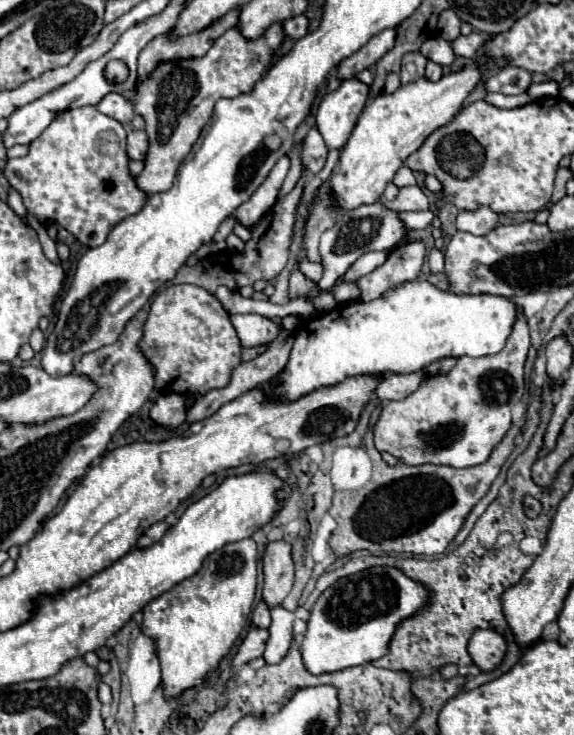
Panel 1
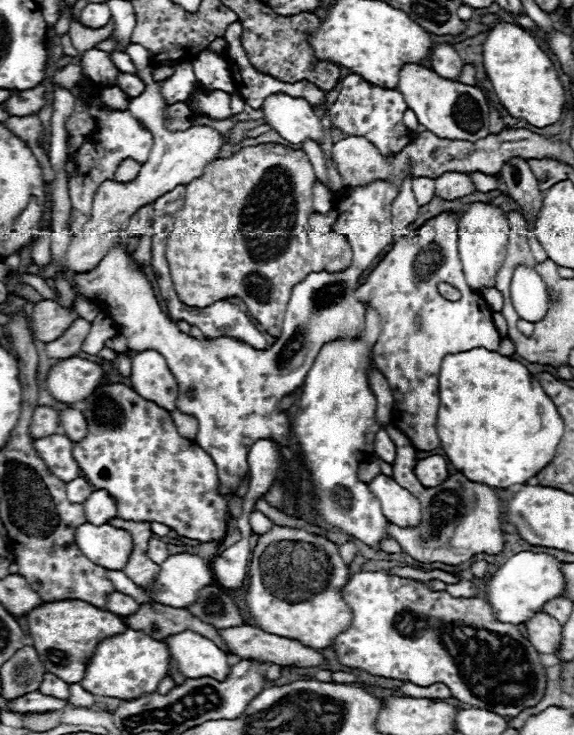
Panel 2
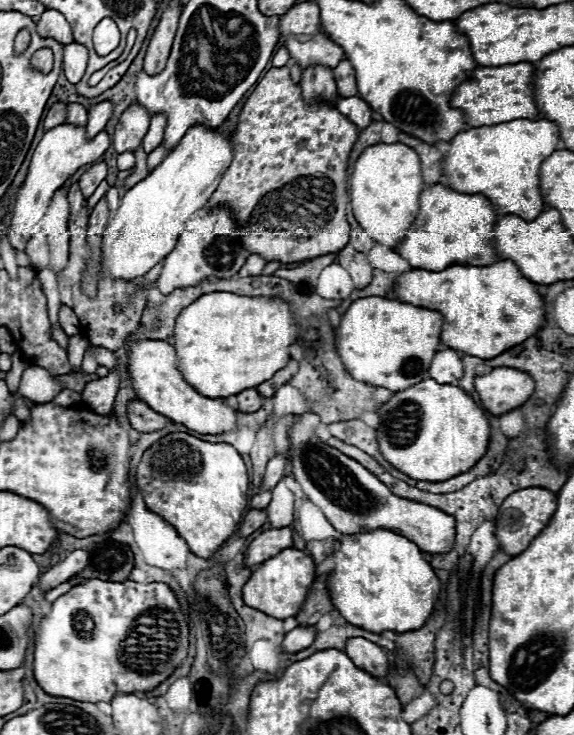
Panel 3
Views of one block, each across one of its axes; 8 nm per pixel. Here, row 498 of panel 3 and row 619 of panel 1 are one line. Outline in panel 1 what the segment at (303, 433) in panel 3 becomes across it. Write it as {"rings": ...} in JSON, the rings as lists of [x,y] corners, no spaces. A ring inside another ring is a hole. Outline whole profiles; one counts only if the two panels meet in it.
{"rings":[[[374,566],[338,580],[336,586],[322,592],[312,608],[302,642],[304,666],[312,674],[322,674],[386,656],[398,624],[416,616],[428,600],[428,588],[394,566]]]}

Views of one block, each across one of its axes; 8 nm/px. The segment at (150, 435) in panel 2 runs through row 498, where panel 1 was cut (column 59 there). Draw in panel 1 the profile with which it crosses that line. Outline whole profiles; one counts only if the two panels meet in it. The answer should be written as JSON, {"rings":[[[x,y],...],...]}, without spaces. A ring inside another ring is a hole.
{"rings":[[[82,106],[58,114],[30,144],[28,156],[8,160],[4,176],[22,196],[28,214],[38,222],[56,222],[72,232],[80,244],[94,248],[104,244],[120,220],[146,204],[148,196],[134,184],[128,162],[126,128],[94,106]]]}

